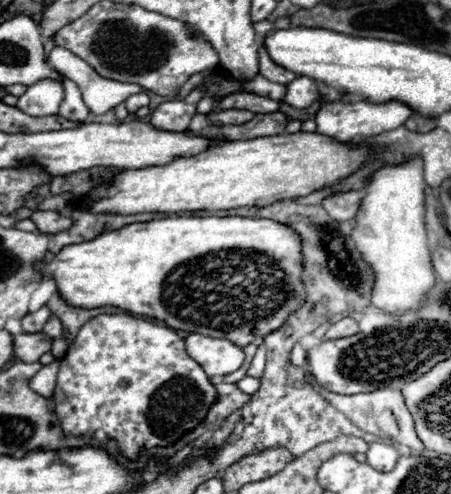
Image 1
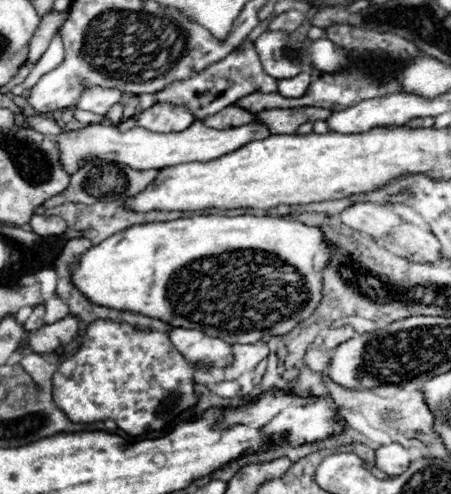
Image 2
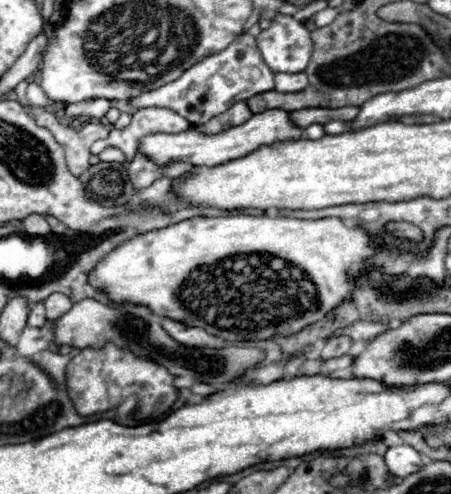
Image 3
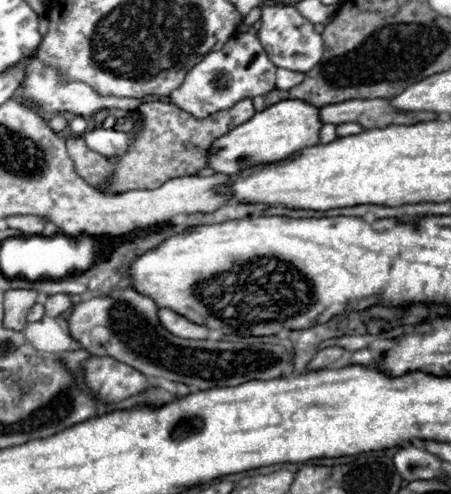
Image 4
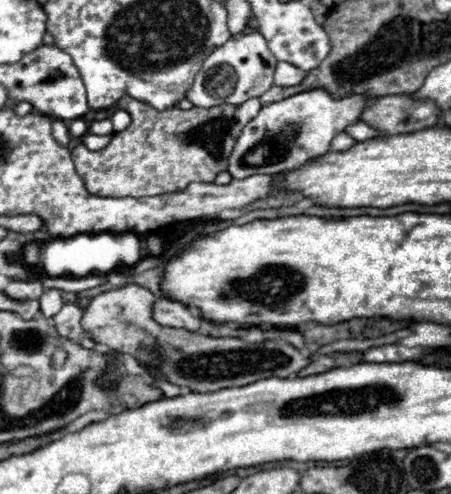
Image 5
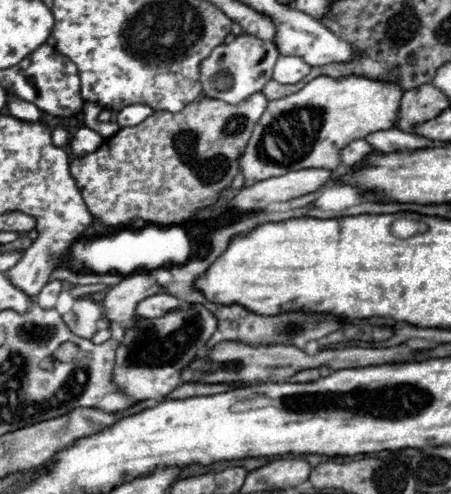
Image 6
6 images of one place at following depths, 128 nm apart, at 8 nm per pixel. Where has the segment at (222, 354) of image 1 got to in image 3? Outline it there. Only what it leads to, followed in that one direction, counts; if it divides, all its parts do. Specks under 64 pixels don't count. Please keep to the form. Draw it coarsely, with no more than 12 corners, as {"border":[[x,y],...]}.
{"border":[[162,320],[162,328],[180,344],[222,348],[224,340],[202,328]]}

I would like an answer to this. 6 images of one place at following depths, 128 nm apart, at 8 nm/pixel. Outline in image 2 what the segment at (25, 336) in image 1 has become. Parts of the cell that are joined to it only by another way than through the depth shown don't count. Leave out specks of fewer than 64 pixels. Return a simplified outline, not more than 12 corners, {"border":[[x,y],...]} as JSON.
{"border":[[78,316],[28,332],[38,354],[54,352],[78,336]]}

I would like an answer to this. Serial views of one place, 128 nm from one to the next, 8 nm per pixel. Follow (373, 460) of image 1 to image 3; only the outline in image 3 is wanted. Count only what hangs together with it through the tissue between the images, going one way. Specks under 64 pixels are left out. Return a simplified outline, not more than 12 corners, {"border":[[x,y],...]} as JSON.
{"border":[[408,444],[388,448],[384,460],[394,476],[424,468],[418,450]]}

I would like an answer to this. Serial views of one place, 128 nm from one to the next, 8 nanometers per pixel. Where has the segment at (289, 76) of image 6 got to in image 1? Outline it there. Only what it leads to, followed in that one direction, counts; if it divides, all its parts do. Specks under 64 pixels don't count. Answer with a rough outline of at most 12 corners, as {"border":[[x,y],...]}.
{"border":[[308,76],[286,86],[284,102],[308,108],[318,100],[320,88]]}

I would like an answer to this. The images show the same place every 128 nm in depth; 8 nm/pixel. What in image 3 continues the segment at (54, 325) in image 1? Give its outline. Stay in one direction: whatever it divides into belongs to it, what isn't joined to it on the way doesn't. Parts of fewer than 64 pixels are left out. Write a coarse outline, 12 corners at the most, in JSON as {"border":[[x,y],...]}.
{"border":[[50,294],[44,300],[46,318],[58,320],[72,308],[66,294]]}

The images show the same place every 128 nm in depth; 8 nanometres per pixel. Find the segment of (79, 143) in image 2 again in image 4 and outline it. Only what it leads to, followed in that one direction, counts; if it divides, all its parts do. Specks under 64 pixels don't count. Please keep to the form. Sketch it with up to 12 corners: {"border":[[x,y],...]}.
{"border":[[282,100],[224,134],[208,166],[240,174],[320,144],[320,108]]}

